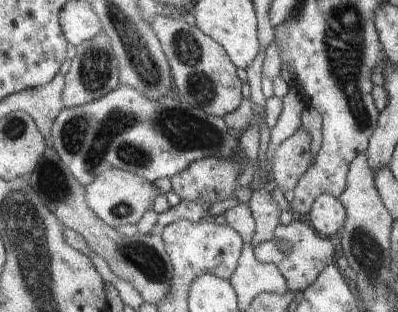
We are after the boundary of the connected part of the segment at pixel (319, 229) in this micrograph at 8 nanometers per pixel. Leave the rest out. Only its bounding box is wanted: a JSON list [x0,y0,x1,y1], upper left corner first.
[309,194,346,239]

